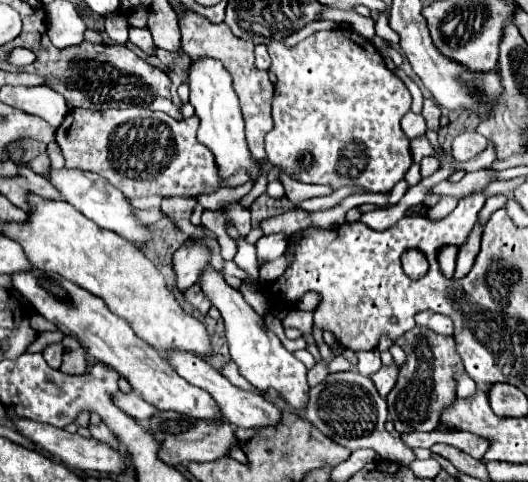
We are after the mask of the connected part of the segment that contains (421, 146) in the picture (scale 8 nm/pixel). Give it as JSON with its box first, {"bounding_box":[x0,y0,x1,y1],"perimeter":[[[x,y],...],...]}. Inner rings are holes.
{"bounding_box":[411,137,437,163],"perimeter":[[[419,137],[419,139],[411,141],[411,155],[413,155],[413,161],[419,163],[425,155],[437,155],[437,151],[431,147],[427,137]]]}

